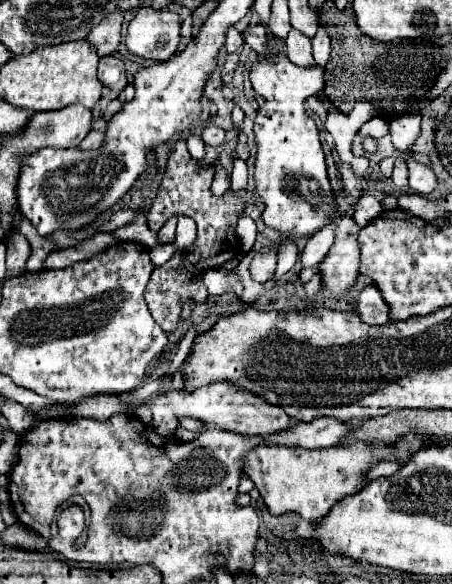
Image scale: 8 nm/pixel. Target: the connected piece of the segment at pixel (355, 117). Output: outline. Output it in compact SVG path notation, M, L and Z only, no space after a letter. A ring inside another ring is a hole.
M357 103L353 107L351 113L343 115L341 111L331 111L327 115L327 131L333 135L335 139L335 147L337 147L337 155L339 161L343 159L343 163L351 163L353 155L351 155L351 143L353 137L357 135L357 131L373 117L383 117L383 107L375 105L375 103Z

